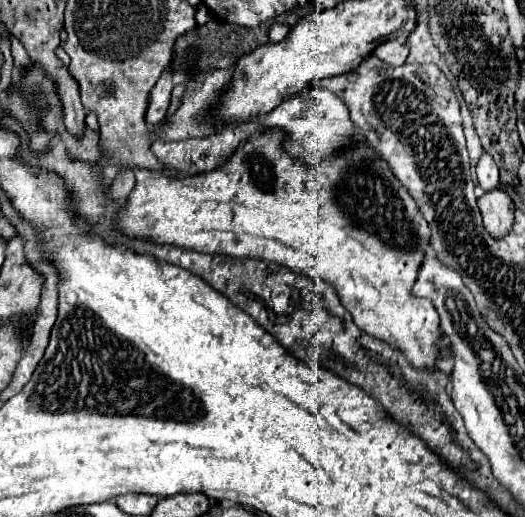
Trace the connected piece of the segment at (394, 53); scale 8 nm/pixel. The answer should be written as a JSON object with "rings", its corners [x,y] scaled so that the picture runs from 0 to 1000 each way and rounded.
{"rings":[[[733,81],[733,85],[722,85],[714,97],[710,97],[710,104],[718,108],[718,112],[726,112],[730,120],[737,120],[737,124],[764,124],[764,120],[771,120],[775,116],[775,108],[779,108],[779,93],[771,89],[771,85],[760,85],[760,81]]]}

